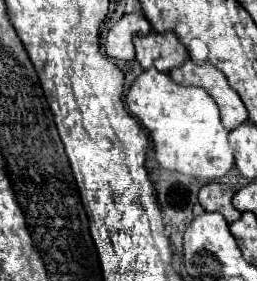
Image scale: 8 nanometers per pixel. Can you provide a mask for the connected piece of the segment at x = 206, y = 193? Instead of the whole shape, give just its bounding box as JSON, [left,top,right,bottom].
[199,182,241,224]

